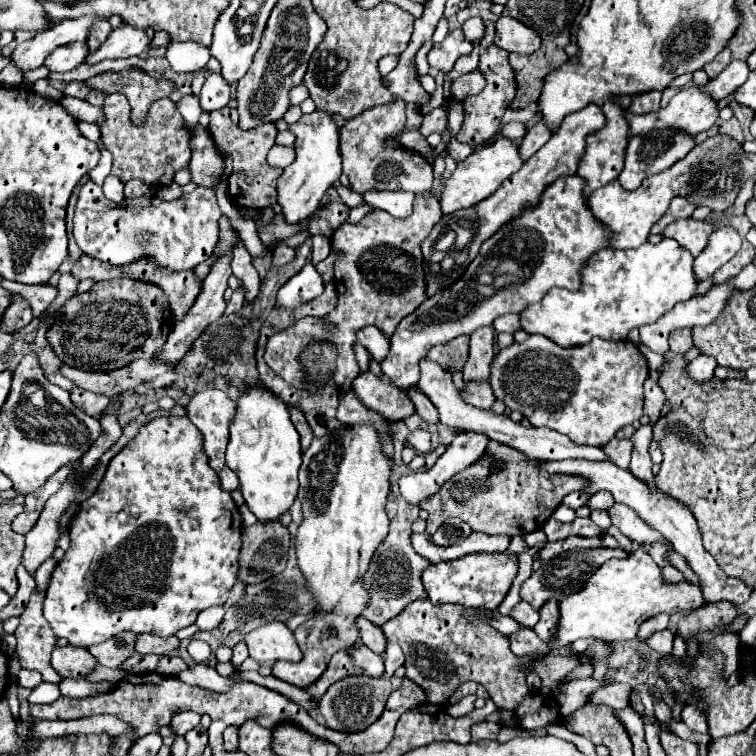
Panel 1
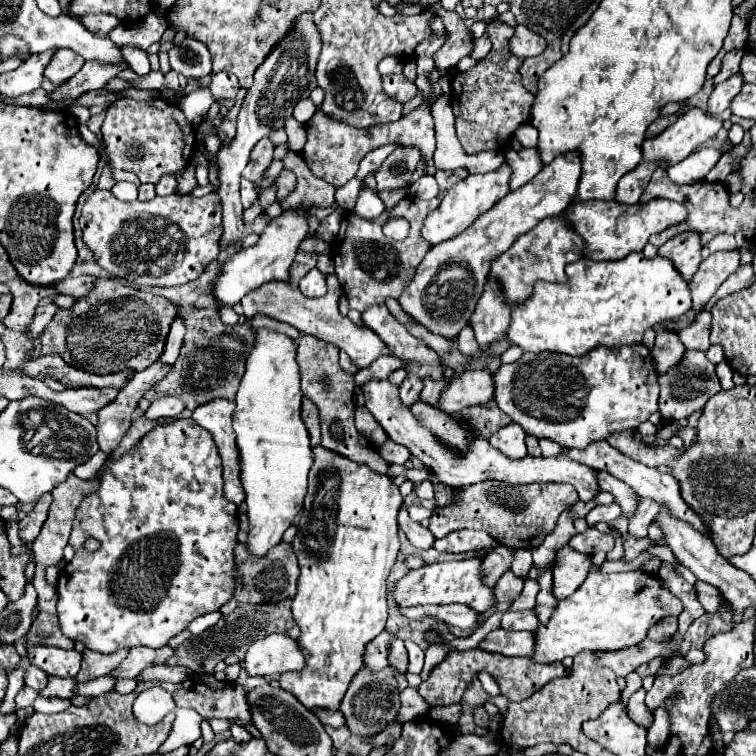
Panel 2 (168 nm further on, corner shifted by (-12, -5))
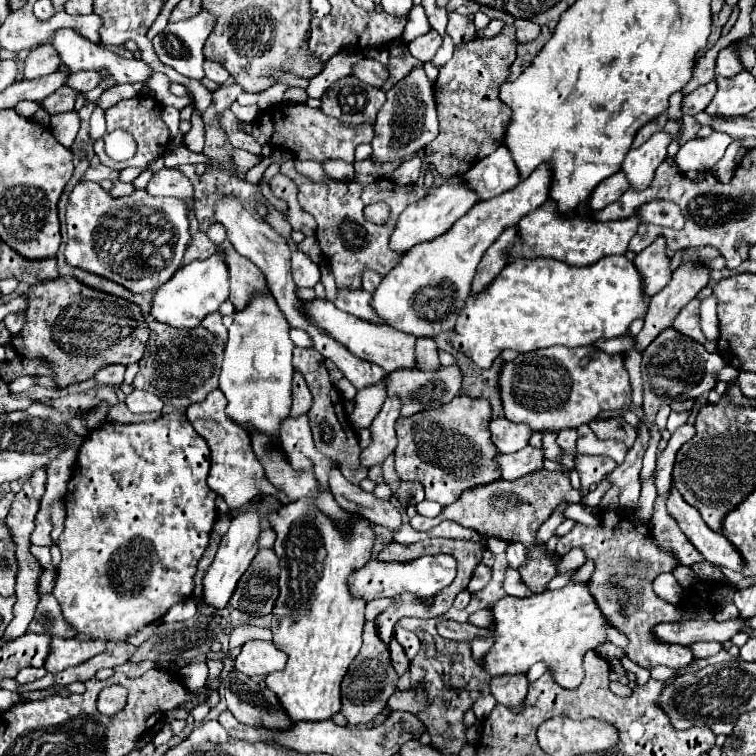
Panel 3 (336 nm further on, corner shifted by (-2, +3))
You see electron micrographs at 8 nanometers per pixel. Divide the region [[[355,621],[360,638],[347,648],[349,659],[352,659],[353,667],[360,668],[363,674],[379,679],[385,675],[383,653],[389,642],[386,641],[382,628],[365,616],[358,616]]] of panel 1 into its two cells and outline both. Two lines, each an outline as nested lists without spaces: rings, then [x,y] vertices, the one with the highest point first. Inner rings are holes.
[[[363,615],[358,616],[355,621],[356,628],[360,633],[359,641],[367,644],[368,648],[371,648],[374,652],[383,655],[386,645],[388,645],[389,642],[386,641],[382,633],[382,628],[370,622],[370,620]]]
[[[360,641],[354,642],[346,651],[349,659],[352,659],[353,667],[360,668],[363,674],[376,679],[385,675],[383,655],[368,648],[367,644]]]

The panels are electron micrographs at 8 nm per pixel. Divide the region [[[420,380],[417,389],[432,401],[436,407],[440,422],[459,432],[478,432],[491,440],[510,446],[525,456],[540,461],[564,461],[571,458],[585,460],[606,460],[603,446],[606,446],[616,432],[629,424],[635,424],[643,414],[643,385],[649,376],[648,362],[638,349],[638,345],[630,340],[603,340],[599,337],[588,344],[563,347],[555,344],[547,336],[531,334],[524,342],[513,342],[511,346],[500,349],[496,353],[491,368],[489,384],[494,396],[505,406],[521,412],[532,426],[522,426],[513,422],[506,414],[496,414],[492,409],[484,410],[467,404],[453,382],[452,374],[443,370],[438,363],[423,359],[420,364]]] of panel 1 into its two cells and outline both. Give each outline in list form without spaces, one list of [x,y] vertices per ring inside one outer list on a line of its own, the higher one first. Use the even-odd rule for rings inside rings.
[[[531,334],[524,342],[513,342],[511,346],[496,353],[491,368],[489,384],[494,396],[505,406],[521,412],[536,428],[546,427],[580,445],[603,448],[616,432],[629,424],[635,424],[643,414],[643,385],[649,376],[648,362],[630,340],[603,340],[599,337],[588,344],[563,347],[547,336]]]
[[[428,358],[423,359],[420,364],[420,380],[417,383],[417,389],[432,401],[433,407],[436,407],[440,422],[450,428],[456,428],[459,432],[478,432],[488,436],[491,440],[501,442],[510,446],[525,456],[540,461],[564,461],[571,458],[583,458],[585,460],[606,460],[606,454],[603,448],[596,446],[580,445],[570,440],[568,436],[560,434],[555,430],[534,426],[522,426],[520,422],[513,422],[506,414],[496,414],[492,409],[484,410],[475,408],[467,404],[457,390],[453,382],[452,374],[443,370],[438,363],[430,362]]]

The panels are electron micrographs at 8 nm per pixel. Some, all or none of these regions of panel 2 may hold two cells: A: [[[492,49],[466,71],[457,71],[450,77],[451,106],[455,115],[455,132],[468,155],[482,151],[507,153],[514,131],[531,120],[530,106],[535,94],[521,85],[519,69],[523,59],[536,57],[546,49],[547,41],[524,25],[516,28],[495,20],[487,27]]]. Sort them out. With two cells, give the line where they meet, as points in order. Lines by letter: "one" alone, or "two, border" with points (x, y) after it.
A: two, border (515, 28), (508, 45), (509, 49), (522, 60)

